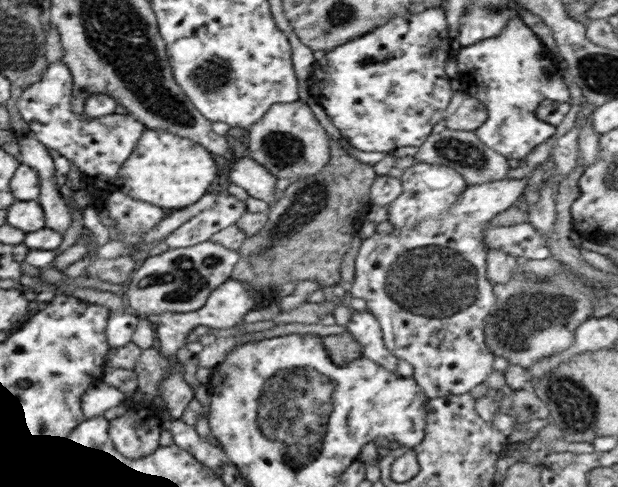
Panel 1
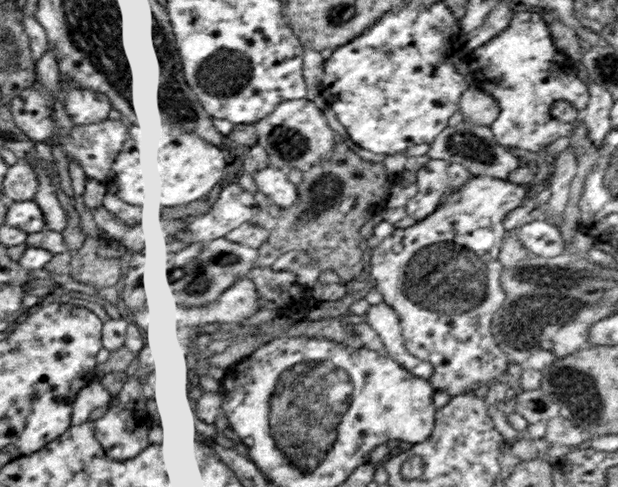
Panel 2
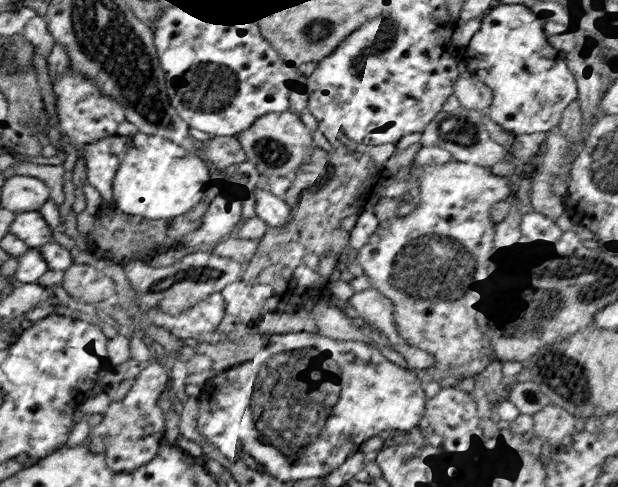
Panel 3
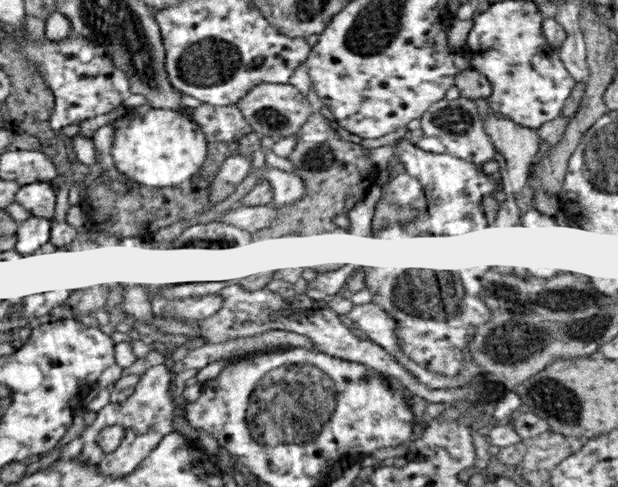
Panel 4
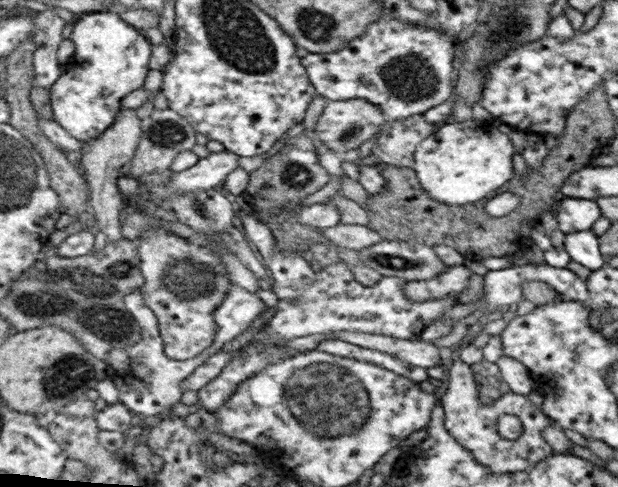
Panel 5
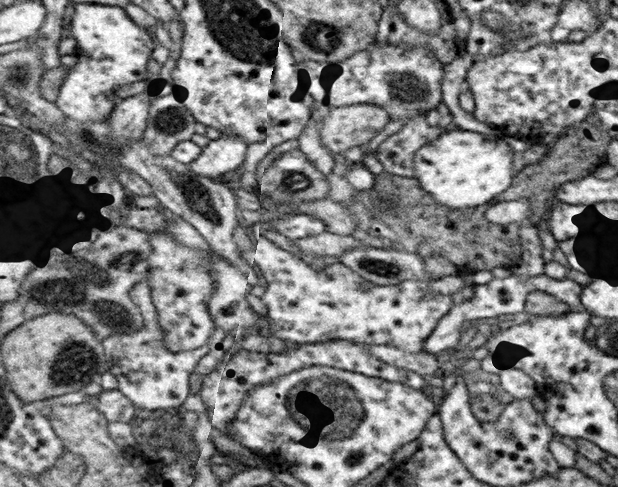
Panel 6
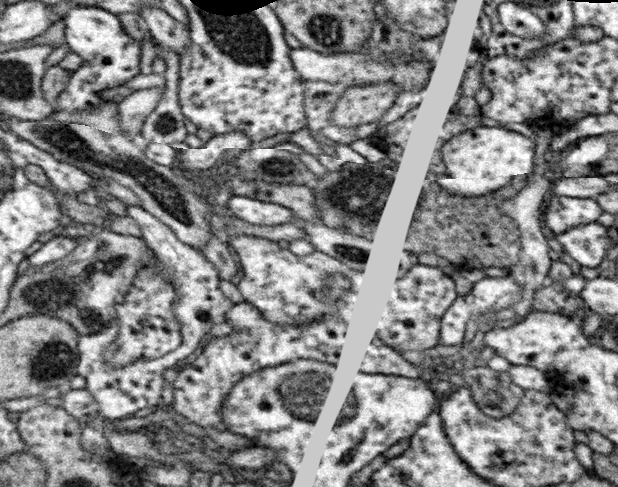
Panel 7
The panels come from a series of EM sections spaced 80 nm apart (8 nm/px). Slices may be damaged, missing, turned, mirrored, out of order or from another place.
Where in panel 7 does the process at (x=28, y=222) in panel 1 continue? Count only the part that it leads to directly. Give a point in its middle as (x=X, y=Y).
(x=563, y=214)

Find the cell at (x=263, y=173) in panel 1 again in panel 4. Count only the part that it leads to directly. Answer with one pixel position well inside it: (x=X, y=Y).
(x=287, y=188)

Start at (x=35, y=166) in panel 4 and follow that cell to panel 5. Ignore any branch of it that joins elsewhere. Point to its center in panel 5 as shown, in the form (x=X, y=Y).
(x=589, y=183)

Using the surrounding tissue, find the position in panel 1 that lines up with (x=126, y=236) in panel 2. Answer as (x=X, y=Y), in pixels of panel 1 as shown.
(x=132, y=235)

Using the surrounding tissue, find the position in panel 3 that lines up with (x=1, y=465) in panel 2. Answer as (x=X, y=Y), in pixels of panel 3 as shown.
(x=6, y=476)

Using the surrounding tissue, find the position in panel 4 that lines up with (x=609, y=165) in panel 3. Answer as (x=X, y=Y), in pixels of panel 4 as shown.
(x=606, y=163)

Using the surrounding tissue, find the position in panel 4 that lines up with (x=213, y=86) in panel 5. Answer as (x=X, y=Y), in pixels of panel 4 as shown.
(x=404, y=69)

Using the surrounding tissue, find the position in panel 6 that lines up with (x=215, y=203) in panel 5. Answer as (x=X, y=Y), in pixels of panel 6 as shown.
(x=217, y=195)

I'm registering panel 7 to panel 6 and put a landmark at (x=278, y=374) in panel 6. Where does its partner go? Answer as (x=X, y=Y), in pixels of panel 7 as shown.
(x=258, y=362)

